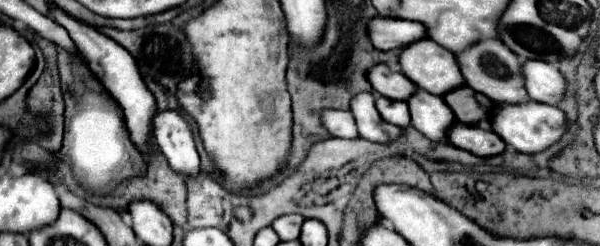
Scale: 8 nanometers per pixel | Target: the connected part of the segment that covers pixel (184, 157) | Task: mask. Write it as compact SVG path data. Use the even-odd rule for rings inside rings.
M161 111L153 117L153 137L169 165L183 173L199 173L199 153L189 123L179 111Z

